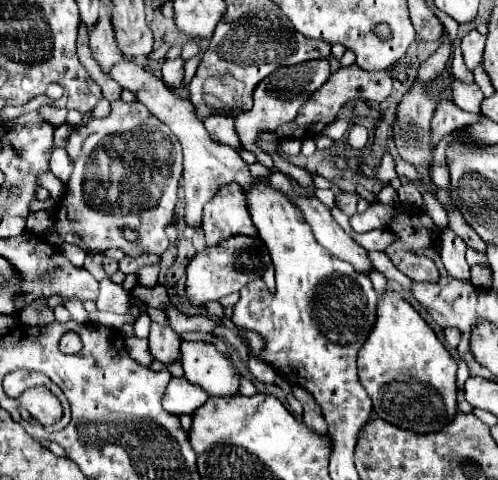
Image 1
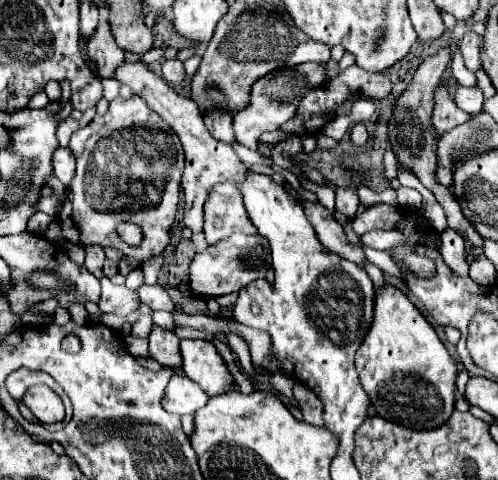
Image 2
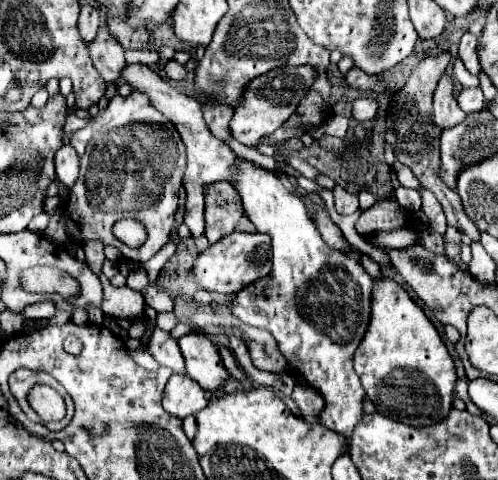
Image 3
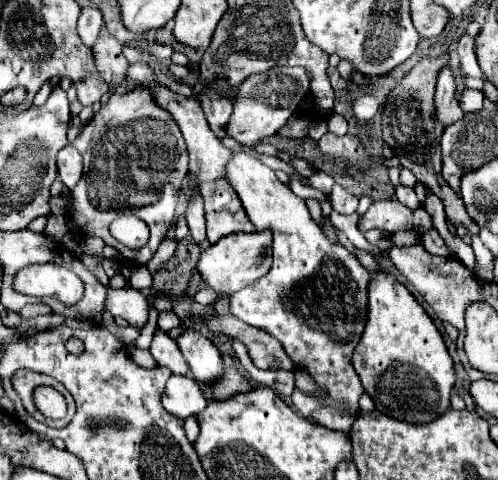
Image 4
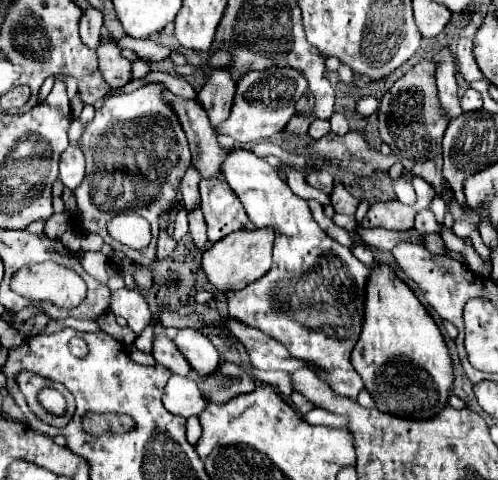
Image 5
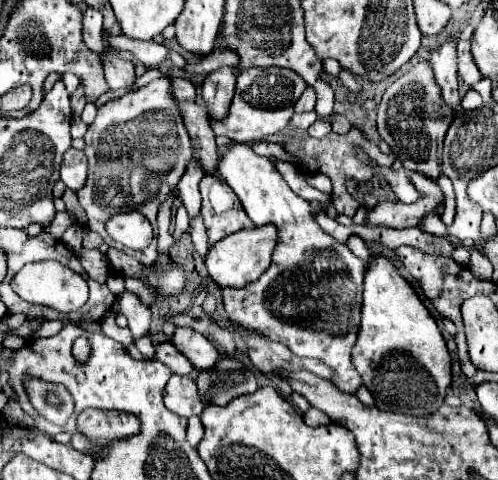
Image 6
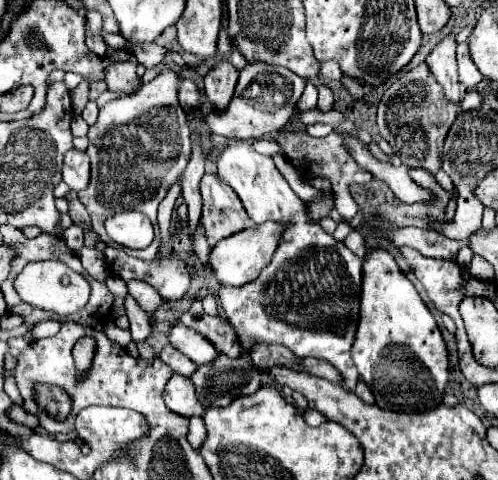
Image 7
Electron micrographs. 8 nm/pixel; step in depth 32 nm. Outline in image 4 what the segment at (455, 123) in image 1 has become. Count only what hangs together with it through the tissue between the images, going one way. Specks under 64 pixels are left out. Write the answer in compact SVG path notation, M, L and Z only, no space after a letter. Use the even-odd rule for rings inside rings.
M446 64L440 74L438 74L438 88L436 88L436 112L438 112L438 120L444 122L446 126L460 120L460 116L464 116L458 98L456 98L456 82L454 82L454 74L452 68Z

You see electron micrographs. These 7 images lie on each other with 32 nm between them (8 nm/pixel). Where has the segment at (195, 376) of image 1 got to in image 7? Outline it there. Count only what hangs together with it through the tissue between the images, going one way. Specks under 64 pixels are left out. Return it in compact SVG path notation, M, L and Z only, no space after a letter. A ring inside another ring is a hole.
M176 324L170 330L168 342L170 342L170 346L174 346L182 354L186 354L198 366L212 362L216 356L216 348L212 348L212 344L208 340L204 340L204 336L200 336L198 332L192 332L192 328L188 328L184 324Z

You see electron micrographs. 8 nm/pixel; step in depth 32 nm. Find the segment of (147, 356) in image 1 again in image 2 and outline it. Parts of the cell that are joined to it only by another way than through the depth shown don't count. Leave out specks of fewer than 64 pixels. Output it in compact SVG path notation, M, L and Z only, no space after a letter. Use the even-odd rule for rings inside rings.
M126 336L124 338L126 348L132 356L148 356L148 344L144 342L144 338L134 338L134 336Z

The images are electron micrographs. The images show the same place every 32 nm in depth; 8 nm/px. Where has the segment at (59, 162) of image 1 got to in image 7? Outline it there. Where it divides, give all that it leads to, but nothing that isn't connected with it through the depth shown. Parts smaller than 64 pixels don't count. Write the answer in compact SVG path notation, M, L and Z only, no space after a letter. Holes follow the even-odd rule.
M76 148L66 152L62 174L64 174L64 182L74 192L84 190L88 186L88 180L90 180L90 160L88 160L88 154L82 152L82 150L76 150Z

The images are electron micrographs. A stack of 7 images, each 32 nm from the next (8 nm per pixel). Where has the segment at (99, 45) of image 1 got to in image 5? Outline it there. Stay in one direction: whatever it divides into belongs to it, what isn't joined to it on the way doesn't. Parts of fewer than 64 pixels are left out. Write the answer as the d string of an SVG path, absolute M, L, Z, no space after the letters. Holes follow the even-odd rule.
M104 36L98 48L100 58L100 72L112 90L124 88L132 80L132 62L122 58L120 48L112 38Z

